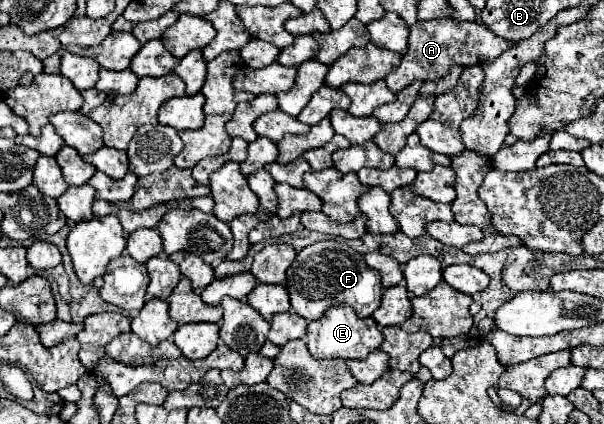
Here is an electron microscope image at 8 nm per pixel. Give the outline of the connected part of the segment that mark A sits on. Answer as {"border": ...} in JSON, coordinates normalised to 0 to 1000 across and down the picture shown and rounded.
{"border":[[[717,45],[717,50],[690,50],[680,64],[677,83],[677,116],[664,134],[661,158],[654,158],[641,182],[641,205],[657,219],[671,210],[684,191],[707,191],[730,182],[743,153],[796,153],[800,144],[813,144],[826,134],[833,120],[839,120],[846,106],[843,97],[829,97],[816,73],[810,73],[803,59],[793,54],[763,54],[763,50],[740,50],[740,45]]]}

